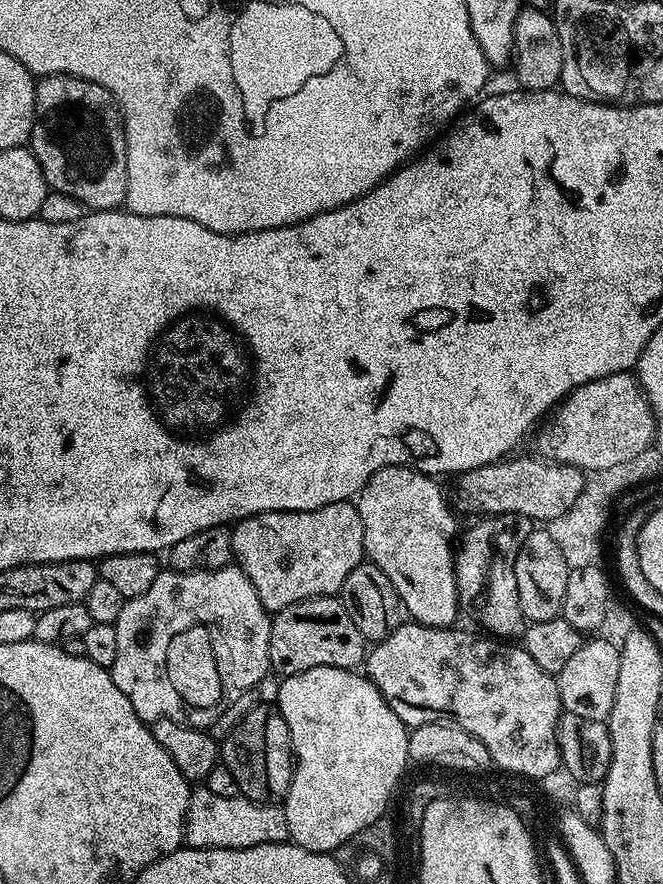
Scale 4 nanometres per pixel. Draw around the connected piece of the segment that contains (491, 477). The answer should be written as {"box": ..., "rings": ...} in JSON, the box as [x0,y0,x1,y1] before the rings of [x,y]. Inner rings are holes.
{"box":[459,454,585,522],"rings":[[[536,454],[519,456],[459,473],[461,502],[470,511],[480,512],[478,514],[526,514],[535,522],[547,522],[570,511],[582,494],[585,473],[569,464],[558,464]]]}

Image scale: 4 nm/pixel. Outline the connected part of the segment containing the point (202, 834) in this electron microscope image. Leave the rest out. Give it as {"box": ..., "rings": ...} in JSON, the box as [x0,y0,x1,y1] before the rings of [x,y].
{"box":[184,786,289,848],"rings":[[[207,786],[195,789],[188,807],[188,823],[184,826],[184,839],[190,848],[249,848],[259,844],[282,844],[289,839],[286,814],[275,803],[255,804],[242,795],[222,798],[210,794]]]}

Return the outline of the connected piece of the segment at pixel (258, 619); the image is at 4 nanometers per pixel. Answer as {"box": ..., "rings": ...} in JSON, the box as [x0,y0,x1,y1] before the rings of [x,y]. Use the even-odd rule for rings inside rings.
{"box":[110,563,270,722],"rings":[[[235,563],[194,572],[161,570],[146,594],[124,601],[122,614],[118,614],[115,623],[118,654],[110,671],[114,686],[130,698],[130,706],[134,706],[138,718],[151,722],[158,718],[174,720],[183,717],[186,708],[168,684],[164,670],[168,641],[182,628],[198,627],[197,620],[208,620],[212,612],[240,612],[240,630],[244,630],[244,638],[248,638],[248,630],[256,630],[258,624],[264,624],[262,620],[270,615],[262,606],[262,598],[258,598],[258,590],[254,590],[250,578]]]}

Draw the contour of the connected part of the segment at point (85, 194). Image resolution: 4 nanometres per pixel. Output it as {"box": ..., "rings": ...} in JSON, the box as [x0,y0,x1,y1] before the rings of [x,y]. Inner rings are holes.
{"box":[30,74,128,212],"rings":[[[49,74],[43,77],[36,86],[36,121],[32,127],[30,147],[34,155],[36,155],[36,160],[42,166],[44,181],[48,183],[48,187],[51,191],[70,194],[70,198],[74,198],[79,204],[84,205],[85,209],[95,210],[97,212],[116,210],[124,204],[124,195],[126,194],[126,174],[128,173],[128,167],[126,166],[124,115],[120,113],[120,106],[117,104],[116,99],[110,94],[110,90],[106,90],[102,86],[98,86],[89,80],[83,80],[77,76],[69,76],[67,74]]]}

